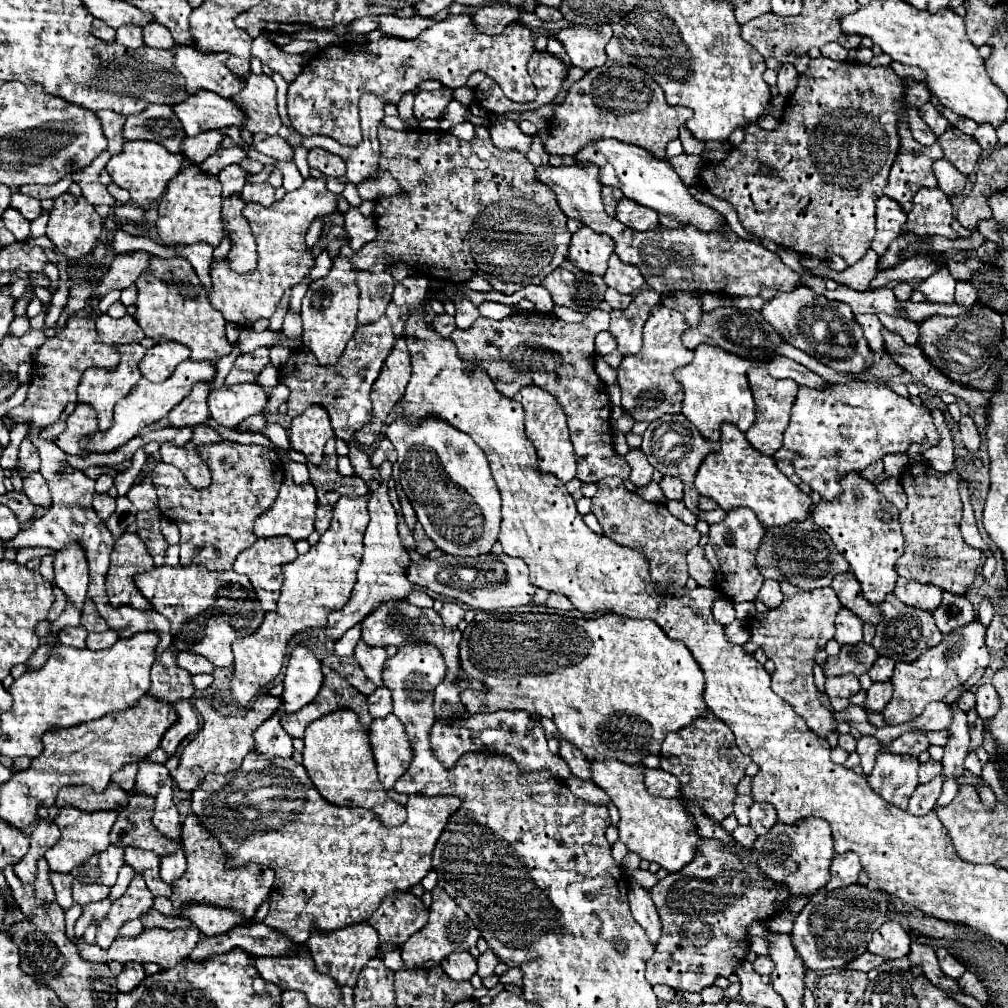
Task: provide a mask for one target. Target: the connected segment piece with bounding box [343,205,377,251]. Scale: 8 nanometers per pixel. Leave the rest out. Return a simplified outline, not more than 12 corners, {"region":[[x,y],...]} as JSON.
{"region":[[349,205],[343,213],[351,235],[349,247],[359,251],[375,233],[375,221]]}

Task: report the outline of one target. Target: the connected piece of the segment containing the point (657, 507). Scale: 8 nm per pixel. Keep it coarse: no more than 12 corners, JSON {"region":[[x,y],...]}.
{"region":[[597,483],[603,535],[645,553],[655,583],[685,585],[701,533],[625,489]]}

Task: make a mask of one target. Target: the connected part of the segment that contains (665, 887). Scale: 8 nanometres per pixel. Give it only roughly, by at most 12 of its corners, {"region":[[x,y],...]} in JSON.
{"region":[[703,839],[649,889],[645,977],[699,993],[791,895],[751,847]]}

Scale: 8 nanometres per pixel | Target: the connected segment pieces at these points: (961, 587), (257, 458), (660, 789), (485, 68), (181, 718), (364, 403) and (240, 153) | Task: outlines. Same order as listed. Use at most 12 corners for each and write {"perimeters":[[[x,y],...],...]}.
{"perimeters":[[[927,463],[901,473],[901,577],[951,593],[973,585],[981,551],[959,533],[959,485]],[[199,445],[213,473],[191,487],[155,465],[181,565],[227,571],[257,541],[283,461],[267,447]],[[643,767],[647,791],[679,797],[679,781],[663,769]],[[447,17],[417,39],[341,43],[289,85],[291,127],[355,147],[359,97],[493,77],[535,101],[531,29]],[[189,699],[171,703],[177,721],[161,739],[175,753],[179,743],[199,731],[199,717]],[[385,317],[321,367],[307,349],[279,371],[297,403],[323,405],[349,443],[371,421],[371,385],[395,345]],[[223,137],[217,153],[203,161],[201,169],[219,173],[247,157],[247,151]]]}

